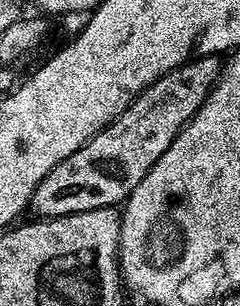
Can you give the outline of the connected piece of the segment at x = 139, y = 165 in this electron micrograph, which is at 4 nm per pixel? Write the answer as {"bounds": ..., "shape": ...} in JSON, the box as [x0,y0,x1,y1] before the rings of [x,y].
{"bounds":[31,56,222,219],"shape":[[[205,56],[185,62],[183,66],[174,68],[168,74],[163,74],[157,82],[147,86],[106,129],[97,132],[86,145],[78,148],[78,152],[66,156],[66,160],[59,162],[40,181],[31,201],[34,210],[36,206],[37,212],[40,213],[37,215],[41,219],[61,218],[67,214],[90,212],[94,208],[103,206],[119,207],[132,195],[134,188],[138,188],[142,176],[150,172],[158,156],[162,156],[162,152],[178,136],[180,129],[194,117],[200,105],[207,100],[208,93],[212,91],[216,79],[220,77],[221,69],[222,62],[219,57]]]}

